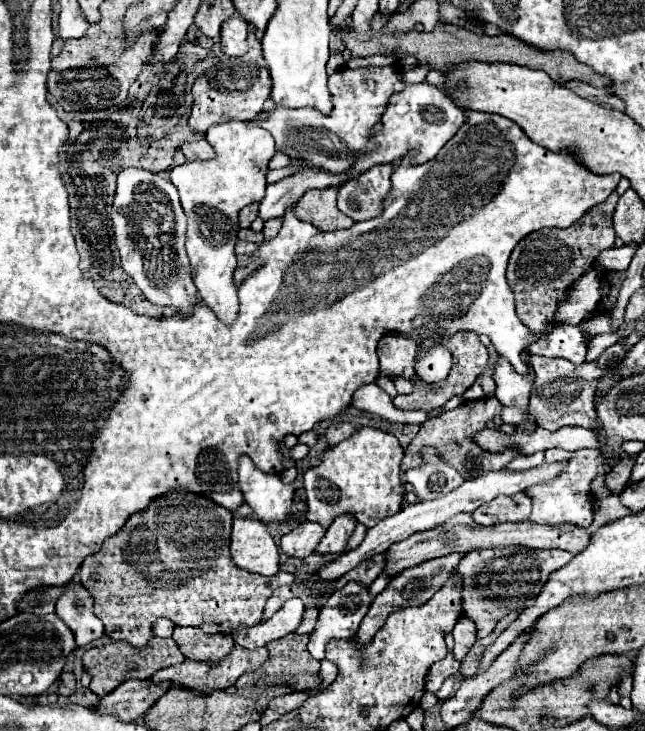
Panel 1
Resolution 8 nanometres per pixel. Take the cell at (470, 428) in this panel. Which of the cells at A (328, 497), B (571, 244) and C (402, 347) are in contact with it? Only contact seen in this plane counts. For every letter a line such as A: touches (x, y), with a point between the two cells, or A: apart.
A: touches (401, 462)
B: apart
C: apart

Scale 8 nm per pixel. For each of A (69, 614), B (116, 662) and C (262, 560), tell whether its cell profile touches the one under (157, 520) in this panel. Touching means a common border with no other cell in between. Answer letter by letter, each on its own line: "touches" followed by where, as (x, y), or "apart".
A: touches (93, 603)
B: touches (131, 645)
C: touches (235, 563)

